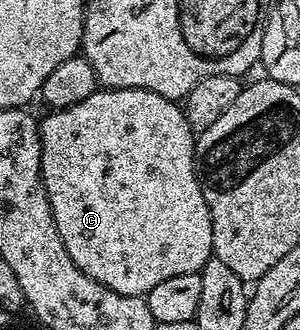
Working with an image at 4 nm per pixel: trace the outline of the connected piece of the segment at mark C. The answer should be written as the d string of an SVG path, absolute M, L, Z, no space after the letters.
M99 89L92 97L84 97L71 107L51 110L50 115L41 116L42 132L42 180L48 193L48 201L52 205L52 217L56 221L56 229L60 233L60 241L64 241L64 249L68 249L68 257L88 277L100 281L108 289L121 295L141 295L145 297L160 281L168 281L171 277L180 277L180 273L199 273L214 253L212 241L212 217L208 205L204 201L202 184L198 177L194 145L196 132L190 128L186 120L186 112L175 100L160 97L160 93L152 93L148 89Z

